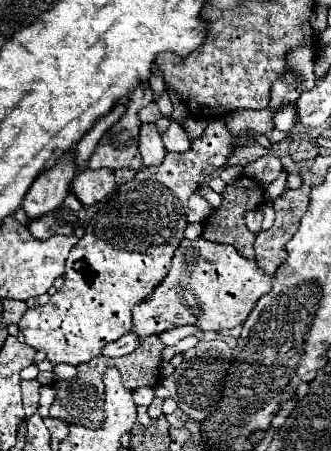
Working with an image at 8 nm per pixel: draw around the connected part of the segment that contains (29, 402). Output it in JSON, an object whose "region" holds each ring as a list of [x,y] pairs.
{"region":[[[23,380],[21,382],[21,390],[23,390],[23,406],[25,410],[25,419],[35,412],[35,408],[39,406],[39,382],[37,380]]]}

